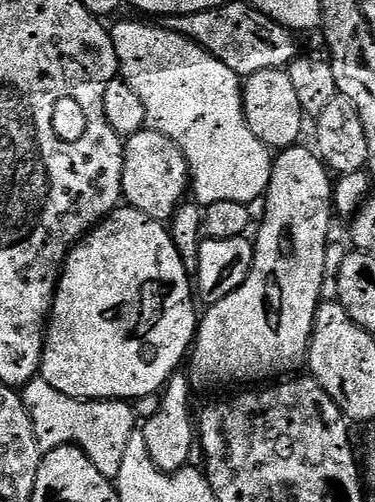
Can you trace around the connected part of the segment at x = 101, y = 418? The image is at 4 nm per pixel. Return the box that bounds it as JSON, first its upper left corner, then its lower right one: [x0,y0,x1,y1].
[25,377,137,480]

